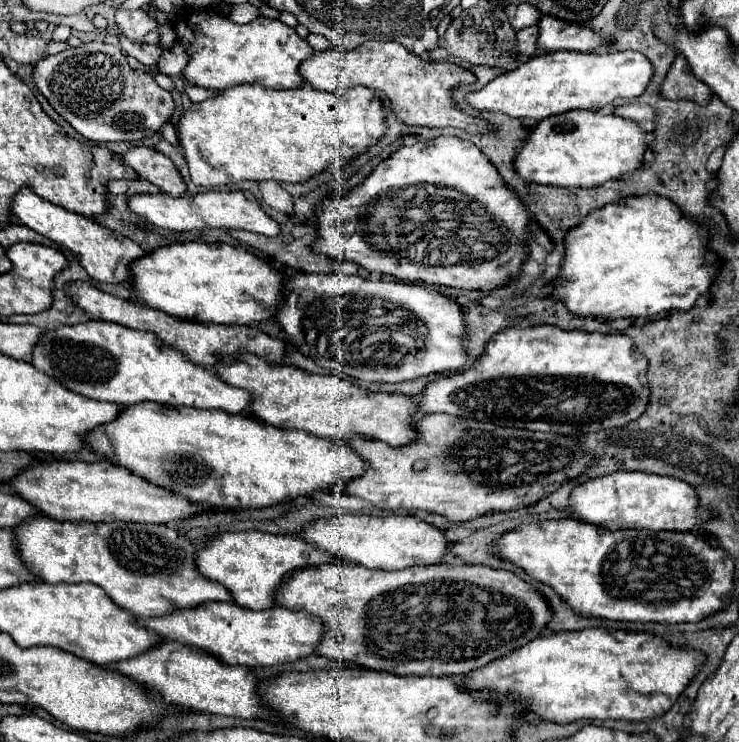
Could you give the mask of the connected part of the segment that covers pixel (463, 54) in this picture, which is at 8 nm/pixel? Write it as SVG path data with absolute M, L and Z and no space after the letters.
M478 3L476 7L464 9L446 31L446 51L472 65L490 65L506 69L516 59L516 31L512 29L502 7L490 3Z

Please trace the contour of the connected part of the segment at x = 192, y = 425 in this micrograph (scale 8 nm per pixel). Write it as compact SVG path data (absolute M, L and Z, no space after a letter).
M152 401L122 407L116 419L86 433L84 445L102 459L142 475L152 485L170 489L192 503L202 503L204 507L268 507L284 499L326 491L330 487L342 487L366 469L366 465L354 453L350 453L350 447L342 441L320 439L302 431L276 429L262 425L258 419L248 415L230 415L226 411L204 411L192 407L168 407Z

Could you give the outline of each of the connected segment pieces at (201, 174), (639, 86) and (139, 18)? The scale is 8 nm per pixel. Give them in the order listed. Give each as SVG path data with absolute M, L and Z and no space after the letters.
M234 85L230 89L218 91L216 97L210 97L202 103L192 103L190 109L186 109L178 121L178 141L180 141L180 149L182 155L186 159L186 165L190 169L190 177L194 185L204 185L204 187L214 187L214 185L228 185L228 183L238 183L238 181L278 181L278 183L300 183L310 179L312 175L320 173L322 169L326 169L328 165L344 165L348 159L352 159L354 155L364 153L372 143L376 143L380 137L384 135L384 115L382 115L382 105L380 105L380 97L376 95L376 91L366 89L366 87L350 87L344 93L330 93L330 91L316 91L312 87L298 87L298 89L290 89L290 91L276 91L276 89L268 89L264 85Z
M554 51L534 55L520 67L494 77L486 87L466 93L466 103L478 111L506 113L524 121L542 121L572 109L602 109L618 97L638 97L652 77L652 65L638 51L622 51L610 55Z
M122 7L116 9L116 25L118 29L122 31L124 37L136 41L136 43L142 43L142 37L152 31L158 23L154 19L148 17L146 11L138 9L138 11L126 11Z

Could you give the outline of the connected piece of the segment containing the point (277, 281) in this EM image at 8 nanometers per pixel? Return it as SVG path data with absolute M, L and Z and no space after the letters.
M204 241L152 249L148 255L130 263L128 275L134 301L186 321L224 325L246 325L274 317L282 289L282 275L266 261L246 249Z

